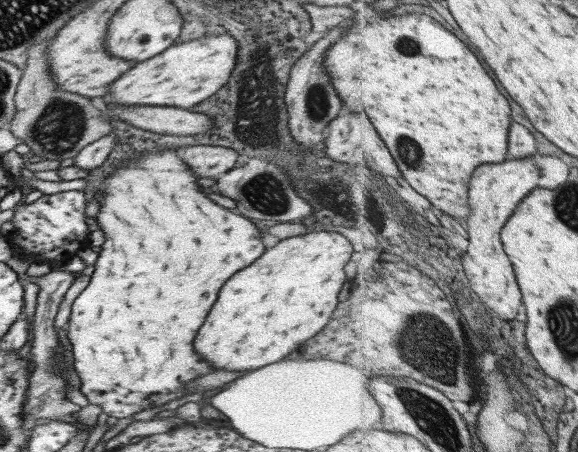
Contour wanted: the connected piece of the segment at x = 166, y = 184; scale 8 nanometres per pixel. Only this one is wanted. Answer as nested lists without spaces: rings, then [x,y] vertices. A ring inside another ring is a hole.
[[[164,148],[160,151],[150,151],[144,154],[141,158],[129,160],[124,167],[113,171],[104,180],[105,194],[100,196],[98,200],[99,209],[95,220],[97,228],[103,233],[105,242],[100,246],[101,251],[93,265],[93,273],[89,283],[73,300],[68,321],[65,323],[67,339],[71,343],[73,368],[80,380],[79,390],[81,394],[85,396],[88,404],[96,404],[103,414],[113,416],[116,419],[129,418],[135,412],[141,412],[145,408],[161,406],[166,402],[181,398],[188,382],[191,382],[195,376],[205,376],[213,370],[193,350],[193,338],[197,334],[195,330],[203,324],[203,318],[205,318],[207,310],[211,308],[211,304],[215,302],[215,294],[221,288],[221,284],[225,282],[225,278],[229,278],[237,270],[249,266],[251,262],[257,261],[257,258],[265,250],[261,243],[263,235],[258,230],[260,224],[237,214],[234,210],[225,209],[217,206],[213,201],[209,201],[209,197],[195,183],[198,176],[174,153],[173,148]]]

